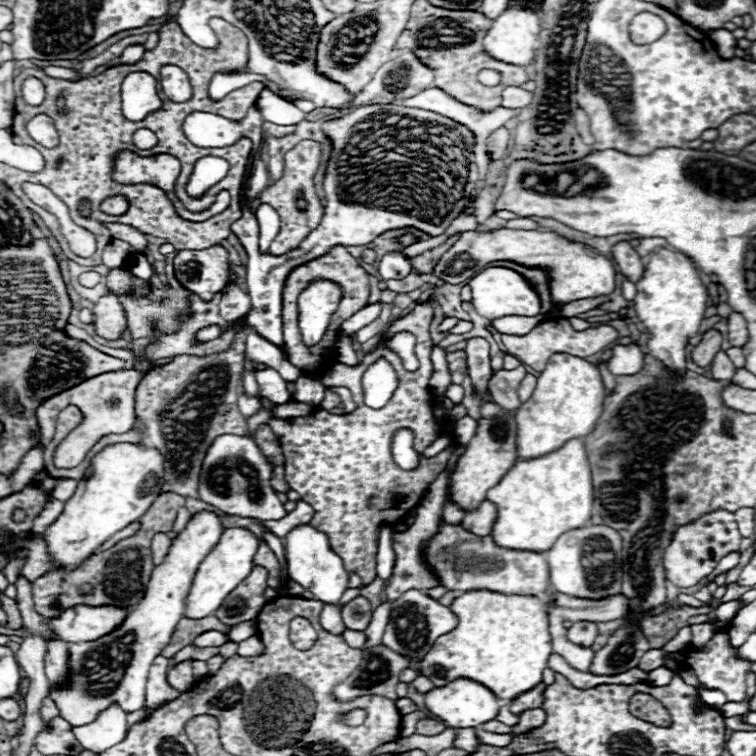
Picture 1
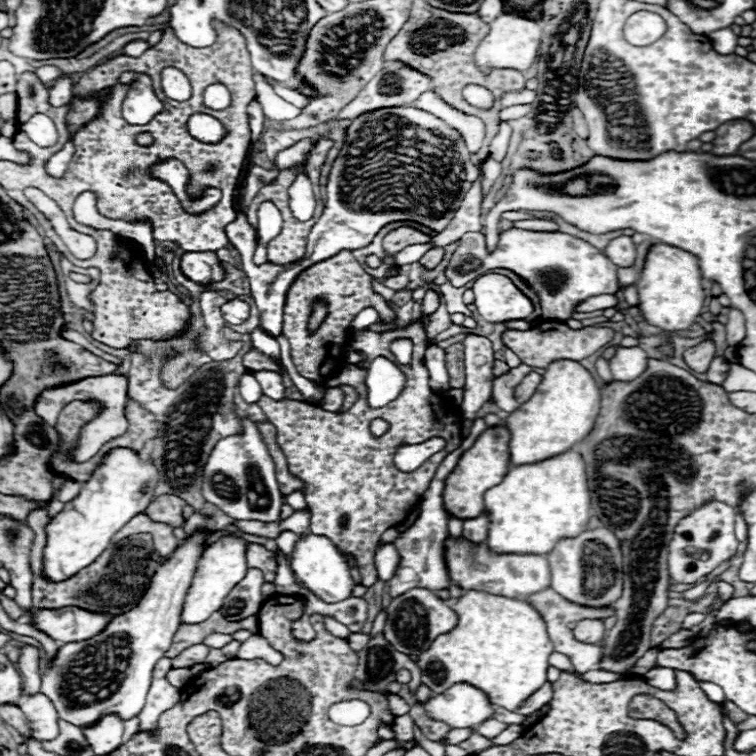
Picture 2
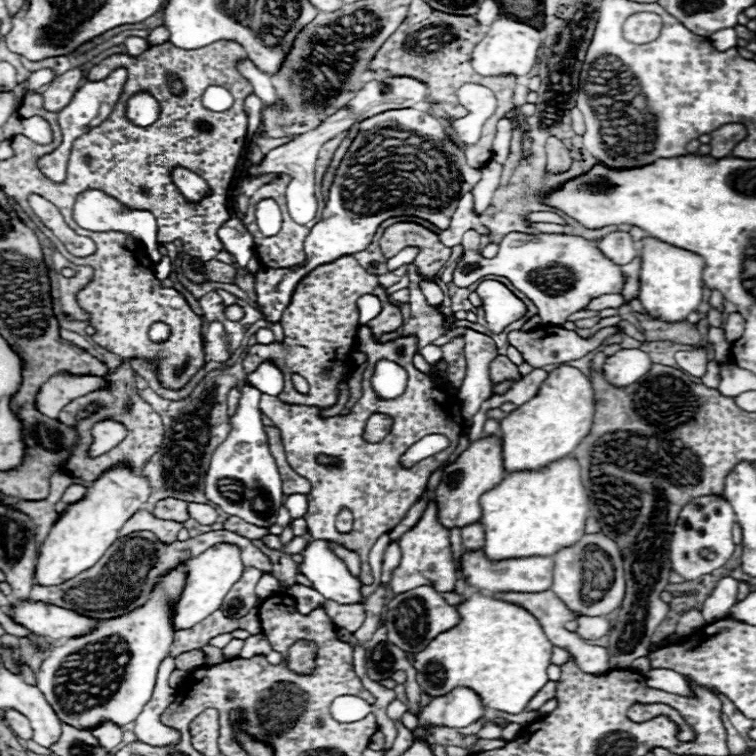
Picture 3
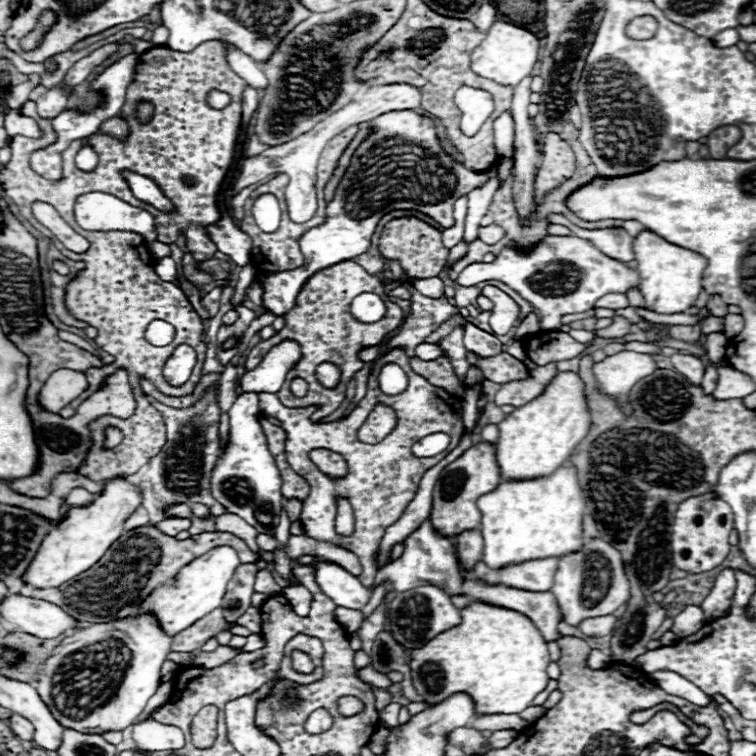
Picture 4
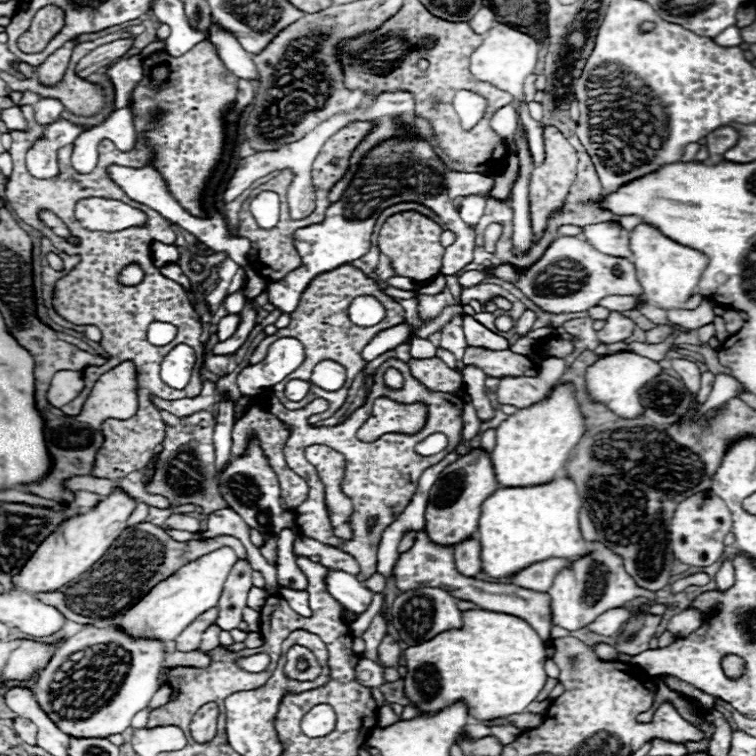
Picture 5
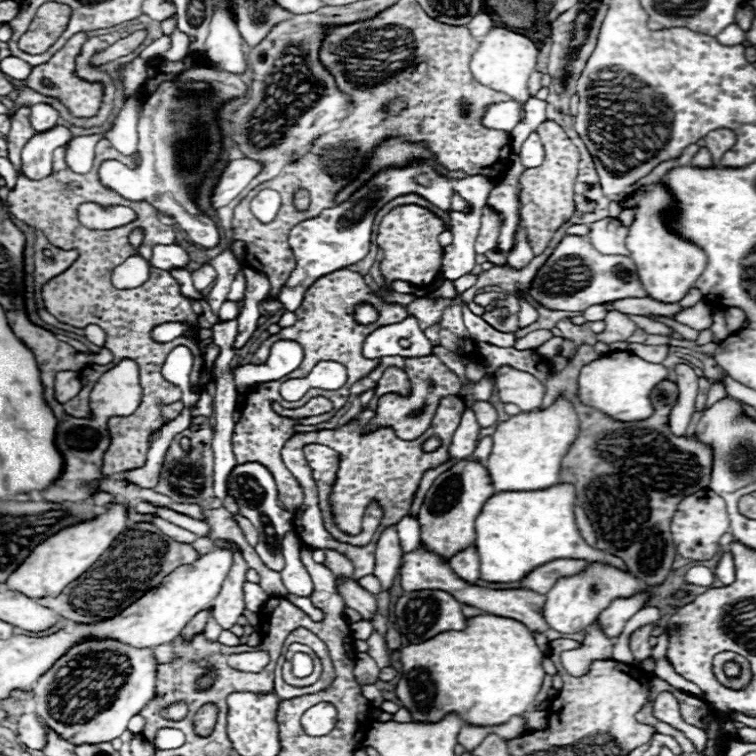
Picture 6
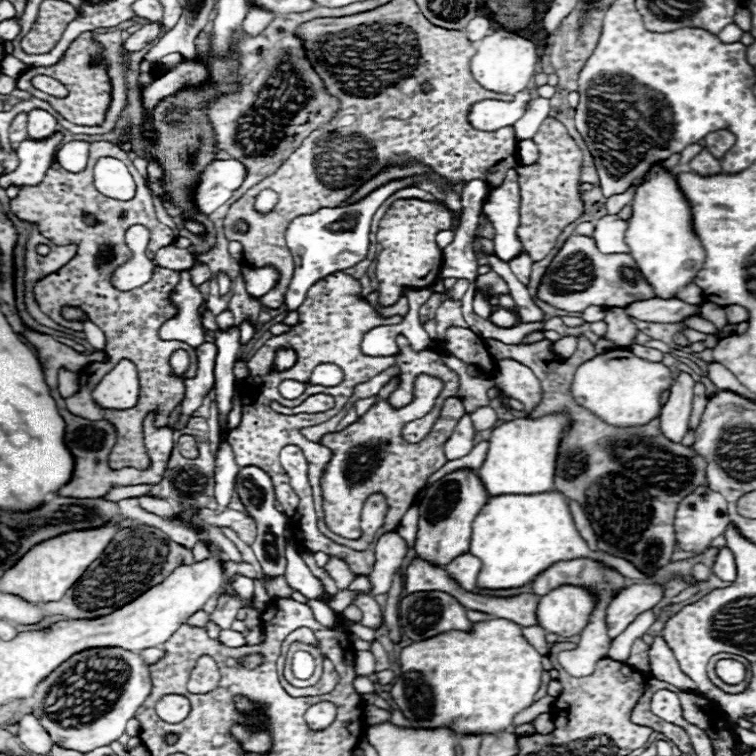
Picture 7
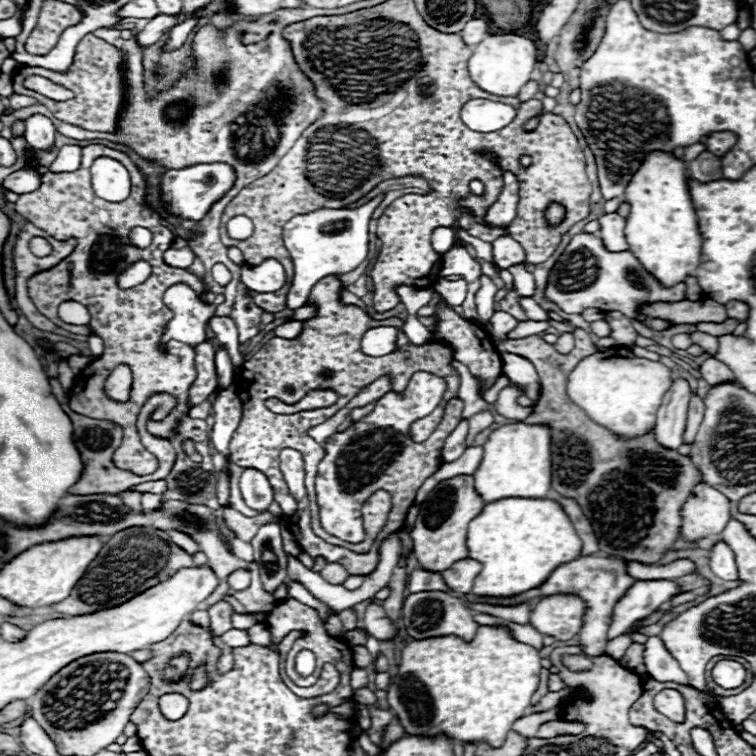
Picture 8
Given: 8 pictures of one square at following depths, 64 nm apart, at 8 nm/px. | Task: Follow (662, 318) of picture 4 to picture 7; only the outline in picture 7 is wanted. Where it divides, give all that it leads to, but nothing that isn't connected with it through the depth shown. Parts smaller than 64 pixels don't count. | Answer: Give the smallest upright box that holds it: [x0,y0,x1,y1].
[682,314,716,334]

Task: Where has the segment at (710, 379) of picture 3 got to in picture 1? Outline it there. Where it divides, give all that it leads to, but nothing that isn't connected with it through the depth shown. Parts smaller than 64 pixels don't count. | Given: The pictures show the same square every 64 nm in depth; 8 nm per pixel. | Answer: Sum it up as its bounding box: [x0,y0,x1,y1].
[712,350,736,380]

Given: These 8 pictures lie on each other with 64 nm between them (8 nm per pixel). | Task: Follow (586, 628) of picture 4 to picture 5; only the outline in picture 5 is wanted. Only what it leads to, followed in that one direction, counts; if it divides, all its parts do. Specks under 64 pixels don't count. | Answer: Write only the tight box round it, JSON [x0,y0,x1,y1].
[586,608,630,636]

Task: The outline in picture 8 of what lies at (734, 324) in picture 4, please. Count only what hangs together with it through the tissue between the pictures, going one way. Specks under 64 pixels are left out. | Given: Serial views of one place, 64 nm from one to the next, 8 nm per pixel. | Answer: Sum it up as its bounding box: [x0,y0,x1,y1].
[726,300,748,320]

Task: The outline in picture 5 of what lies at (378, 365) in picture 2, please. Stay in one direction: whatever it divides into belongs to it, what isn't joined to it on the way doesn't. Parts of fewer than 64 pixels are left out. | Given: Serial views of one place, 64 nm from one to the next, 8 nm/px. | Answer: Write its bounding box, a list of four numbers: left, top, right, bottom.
[384,368,404,390]

